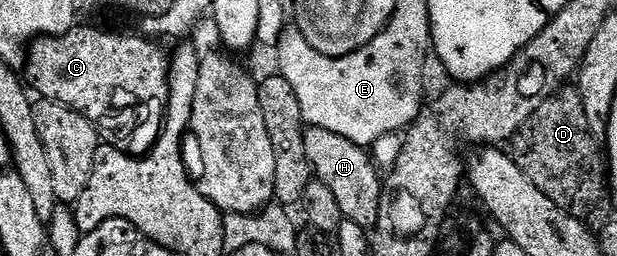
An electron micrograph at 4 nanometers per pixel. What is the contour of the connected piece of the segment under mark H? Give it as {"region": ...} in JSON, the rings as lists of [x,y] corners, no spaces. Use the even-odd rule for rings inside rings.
{"region":[[[306,127],[304,153],[308,153],[313,178],[332,189],[336,201],[340,204],[343,220],[355,222],[365,229],[373,229],[380,217],[380,197],[384,179],[371,152],[348,141],[348,137],[340,137],[340,133],[331,133],[328,129],[319,127]]]}

